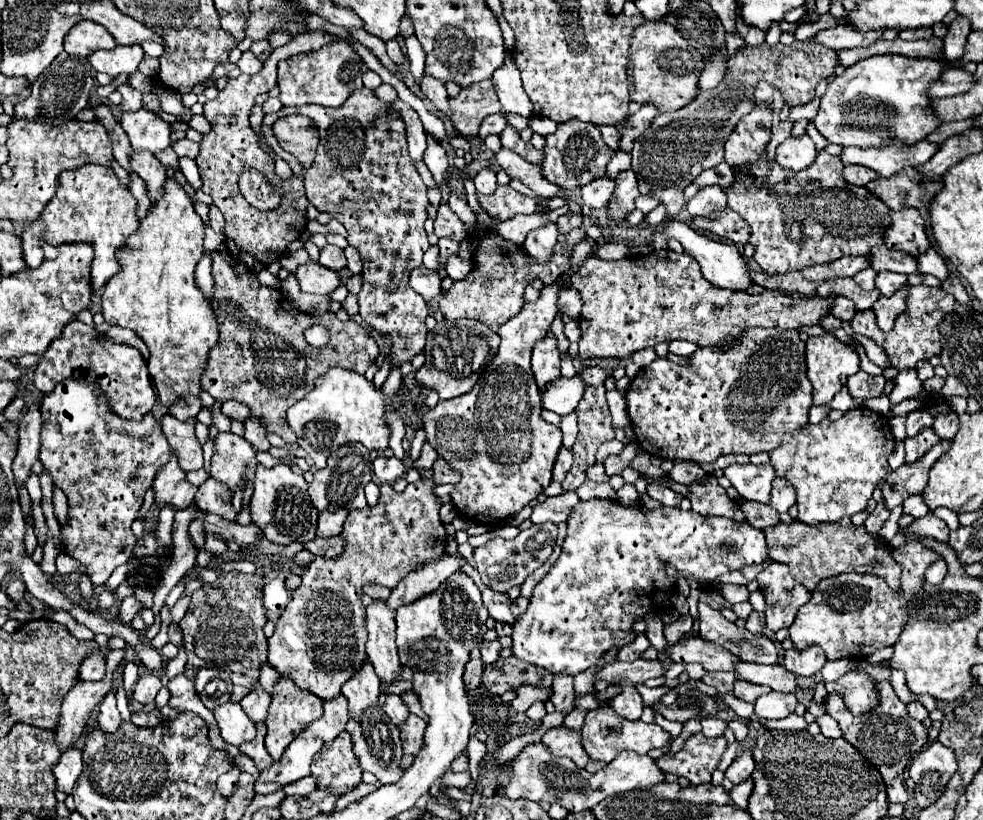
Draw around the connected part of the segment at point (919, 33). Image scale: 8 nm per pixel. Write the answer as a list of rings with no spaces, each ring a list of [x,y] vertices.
[[[913,29],[907,33],[899,33],[901,39],[905,41],[915,41],[915,39],[931,39],[933,37],[933,29]]]

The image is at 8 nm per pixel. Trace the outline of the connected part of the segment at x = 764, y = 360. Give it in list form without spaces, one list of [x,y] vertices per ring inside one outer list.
[[[747,329],[747,333],[743,333],[743,343],[739,345],[739,349],[731,349],[731,353],[719,353],[717,349],[699,347],[689,359],[691,359],[691,365],[687,365],[687,367],[675,365],[667,359],[657,359],[649,367],[643,367],[637,373],[637,377],[631,381],[629,389],[625,391],[627,415],[631,419],[635,439],[649,455],[655,455],[659,459],[671,459],[671,461],[675,461],[675,459],[683,461],[685,459],[685,461],[695,461],[695,463],[715,463],[721,455],[727,455],[727,453],[753,455],[753,453],[761,453],[761,451],[771,451],[771,449],[781,445],[781,439],[787,431],[801,429],[801,427],[807,425],[809,407],[811,407],[811,381],[807,379],[805,343],[801,341],[799,331],[785,331],[783,333],[781,329]]]

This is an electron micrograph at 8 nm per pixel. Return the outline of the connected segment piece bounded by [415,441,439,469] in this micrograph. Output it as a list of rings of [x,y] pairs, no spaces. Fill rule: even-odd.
[[[425,441],[423,451],[421,451],[421,457],[419,457],[419,461],[415,463],[415,467],[417,467],[417,469],[419,469],[419,467],[423,467],[423,469],[425,469],[425,467],[431,467],[431,465],[435,463],[435,459],[437,459],[437,457],[439,457],[439,455],[437,455],[437,451],[435,451],[435,449]]]

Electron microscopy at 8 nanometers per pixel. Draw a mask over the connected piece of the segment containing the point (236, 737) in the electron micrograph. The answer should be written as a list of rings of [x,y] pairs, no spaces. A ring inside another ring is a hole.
[[[229,701],[227,705],[213,709],[213,715],[219,723],[221,737],[225,739],[225,743],[239,747],[239,745],[255,739],[255,725],[251,725],[251,721],[247,721],[247,715],[243,713],[239,703],[235,705]]]

